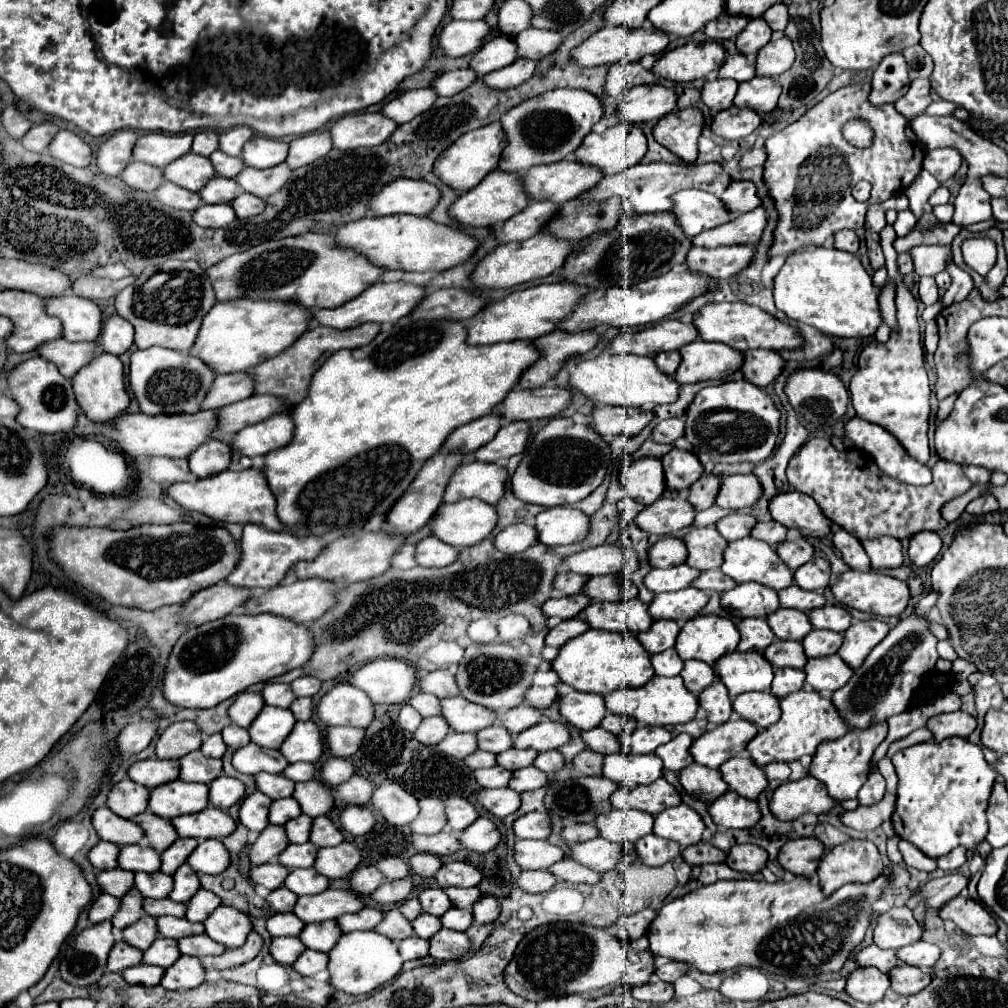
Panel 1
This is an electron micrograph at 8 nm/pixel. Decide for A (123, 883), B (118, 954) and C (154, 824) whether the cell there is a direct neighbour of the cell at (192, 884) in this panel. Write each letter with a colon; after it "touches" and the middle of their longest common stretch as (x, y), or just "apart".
A: apart
B: apart
C: apart

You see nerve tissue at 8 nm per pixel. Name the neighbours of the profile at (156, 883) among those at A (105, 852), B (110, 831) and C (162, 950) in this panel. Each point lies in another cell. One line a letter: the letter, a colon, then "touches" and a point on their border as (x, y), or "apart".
A: apart
B: apart
C: apart

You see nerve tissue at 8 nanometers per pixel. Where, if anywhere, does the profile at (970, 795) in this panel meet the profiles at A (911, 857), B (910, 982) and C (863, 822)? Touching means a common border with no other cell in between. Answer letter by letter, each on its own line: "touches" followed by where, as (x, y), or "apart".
A: touches (918, 848)
B: apart
C: touches (895, 806)

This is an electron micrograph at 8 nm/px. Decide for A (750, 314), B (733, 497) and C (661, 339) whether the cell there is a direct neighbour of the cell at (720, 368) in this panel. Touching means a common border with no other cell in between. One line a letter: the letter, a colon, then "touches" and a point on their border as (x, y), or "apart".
A: touches (722, 343)
B: apart
C: touches (689, 343)

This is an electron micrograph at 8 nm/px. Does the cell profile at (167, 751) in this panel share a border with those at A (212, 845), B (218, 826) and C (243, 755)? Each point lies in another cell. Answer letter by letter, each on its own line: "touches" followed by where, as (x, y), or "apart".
A: apart
B: apart
C: apart

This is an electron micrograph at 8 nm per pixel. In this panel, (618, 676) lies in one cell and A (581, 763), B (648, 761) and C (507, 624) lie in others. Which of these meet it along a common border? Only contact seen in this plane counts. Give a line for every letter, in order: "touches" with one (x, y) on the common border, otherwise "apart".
A: apart
B: apart
C: apart

